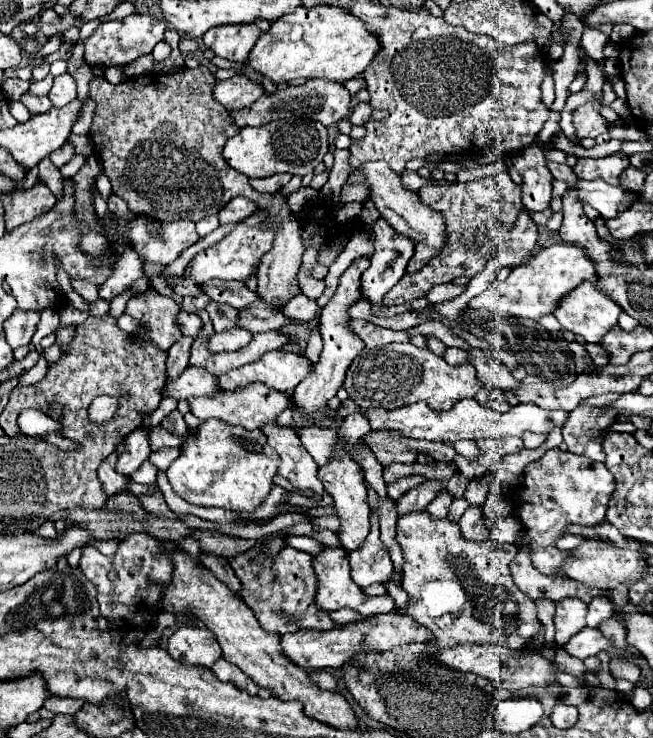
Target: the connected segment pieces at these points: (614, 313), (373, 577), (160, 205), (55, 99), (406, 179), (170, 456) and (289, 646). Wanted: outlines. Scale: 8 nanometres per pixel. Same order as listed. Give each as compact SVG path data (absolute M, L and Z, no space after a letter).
M581 283L569 291L555 309L563 331L581 335L587 343L601 343L603 335L617 323L621 307L595 289L593 283Z
M371 511L370 524L371 531L365 543L349 553L351 579L359 587L369 587L373 583L387 583L393 571L387 547L379 539L379 516L375 511Z
M207 67L199 69L181 69L177 73L161 73L161 75L149 75L149 77L135 77L125 79L117 85L107 83L103 77L93 77L89 81L89 95L97 101L97 109L93 115L93 125L89 129L89 137L95 145L97 155L103 161L105 175L109 177L113 185L113 193L123 197L129 205L129 209L135 215L145 213L147 217L153 217L157 221L179 221L179 219L191 219L199 221L207 215L217 215L233 197L241 195L251 201L259 201L259 209L269 207L269 219L261 223L262 227L270 227L271 223L283 223L273 249L263 257L257 283L259 283L259 297L281 311L289 299L295 295L301 295L301 287L297 281L297 271L301 267L303 257L303 243L299 237L299 223L291 219L291 211L285 205L285 197L273 197L257 193L249 185L249 177L235 171L233 167L227 167L227 161L223 159L221 151L225 147L225 141L233 137L239 129L231 123L231 117L227 115L227 109L213 99L213 87L217 79Z
M63 73L63 75L57 75L53 79L53 87L49 91L49 99L55 107L63 107L67 105L69 101L73 101L77 97L77 85L75 85L75 79L69 75L69 73Z
M405 169L401 173L401 179L403 179L403 187L409 189L409 191L419 191L427 183L433 183L433 179L423 179L417 171L409 171L409 169Z
M173 447L159 449L159 451L153 451L153 453L151 453L149 461L151 461L153 465L157 465L159 471L165 471L165 469L171 465L171 461L175 461L175 459L179 457L179 453L181 453L181 449L173 449Z
M385 613L385 615L375 615L365 621L357 623L347 623L341 629L331 629L323 633L315 631L297 631L297 633L287 633L281 635L281 651L295 663L297 667L303 667L303 671L323 671L323 669L341 669L343 663L355 659L359 653L365 653L369 649L377 651L387 651L393 647L409 645L409 643L429 643L433 635L425 629L419 627L411 617L407 615L395 615L395 613Z

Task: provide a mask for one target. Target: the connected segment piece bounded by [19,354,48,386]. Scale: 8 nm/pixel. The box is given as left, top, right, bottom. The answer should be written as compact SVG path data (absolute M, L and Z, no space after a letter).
M41 354L35 367L27 371L19 379L19 385L29 386L39 382L45 376L47 372L47 367L48 367L48 362L44 358L44 355Z

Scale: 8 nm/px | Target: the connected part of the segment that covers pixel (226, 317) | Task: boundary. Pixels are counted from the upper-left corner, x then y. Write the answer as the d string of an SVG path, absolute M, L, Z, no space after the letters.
M209 301L205 309L213 321L215 331L227 331L231 327L237 327L237 311L231 305Z

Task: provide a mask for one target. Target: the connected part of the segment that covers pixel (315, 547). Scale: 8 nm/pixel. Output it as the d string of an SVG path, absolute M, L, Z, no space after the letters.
M287 535L287 545L291 545L293 549L311 553L311 555L317 555L323 549L323 545L319 541L309 539L309 537L297 537L297 535Z

